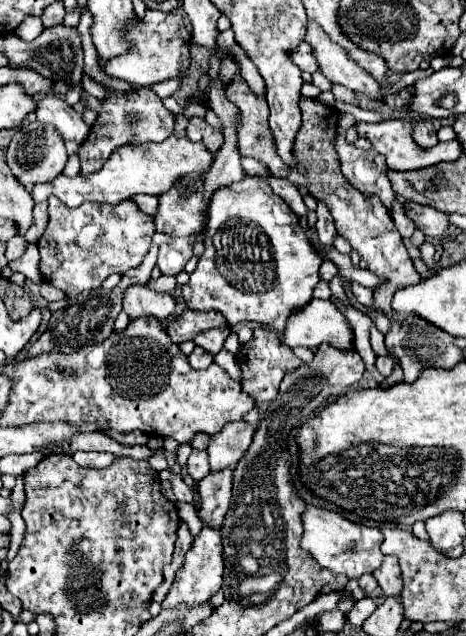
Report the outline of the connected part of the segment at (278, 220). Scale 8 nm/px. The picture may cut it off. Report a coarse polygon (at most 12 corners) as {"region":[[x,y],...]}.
{"region":[[258,176],[214,192],[182,296],[282,332],[322,258]]}

